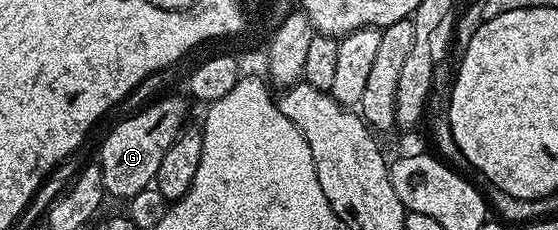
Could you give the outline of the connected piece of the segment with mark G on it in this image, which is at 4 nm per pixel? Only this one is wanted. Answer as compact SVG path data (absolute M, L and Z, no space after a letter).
M184 96L165 97L130 117L125 117L105 137L101 145L101 174L106 194L112 197L137 197L157 179L159 163L167 155L167 147L175 143L178 133L186 128Z

